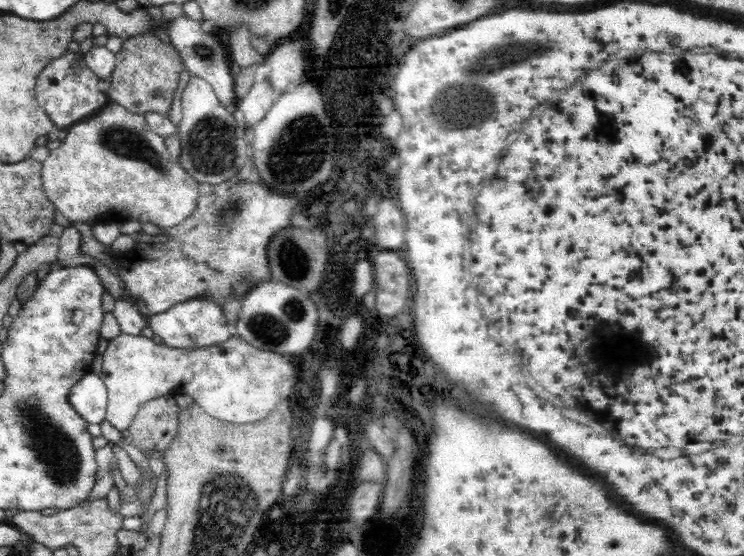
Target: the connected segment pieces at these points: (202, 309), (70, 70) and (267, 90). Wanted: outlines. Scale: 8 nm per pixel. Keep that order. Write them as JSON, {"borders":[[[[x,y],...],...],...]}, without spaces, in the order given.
{"borders":[[[[192,298],[191,301],[172,305],[170,309],[158,314],[142,311],[142,316],[153,335],[159,336],[165,346],[174,349],[194,351],[227,342],[231,338],[222,307],[209,298]]],[[[68,50],[66,54],[52,59],[39,72],[35,86],[38,106],[47,112],[54,128],[64,131],[67,126],[72,126],[71,122],[88,118],[89,114],[94,114],[100,107],[107,105],[107,93],[98,89],[98,80],[96,74],[86,65],[83,55]]],[[[262,79],[254,83],[252,88],[245,94],[237,104],[238,110],[244,114],[243,126],[254,126],[272,106],[272,103],[281,94],[272,89],[269,79]]]]}

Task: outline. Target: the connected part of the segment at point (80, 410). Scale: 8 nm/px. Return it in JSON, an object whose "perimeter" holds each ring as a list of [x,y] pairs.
{"perimeter":[[[90,372],[72,386],[68,402],[88,425],[100,425],[107,416],[108,393],[99,374]]]}

